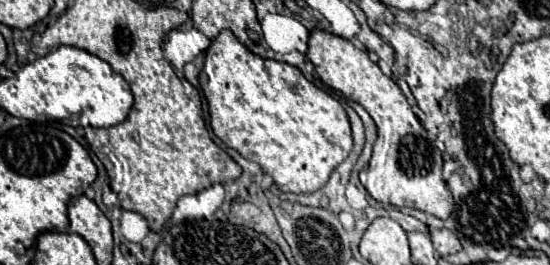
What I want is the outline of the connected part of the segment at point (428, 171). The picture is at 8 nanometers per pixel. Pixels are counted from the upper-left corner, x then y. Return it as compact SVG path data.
M314 29L310 33L306 55L314 63L318 77L344 97L360 103L378 127L378 139L368 167L368 193L380 203L412 207L434 217L448 219L454 209L454 199L442 177L442 153L436 143L428 139L426 129L418 121L396 81L386 77L380 67L370 61L368 51L324 29Z

